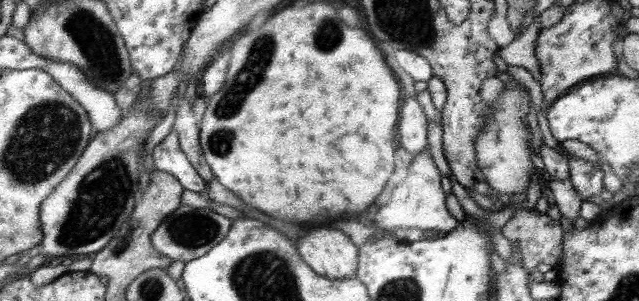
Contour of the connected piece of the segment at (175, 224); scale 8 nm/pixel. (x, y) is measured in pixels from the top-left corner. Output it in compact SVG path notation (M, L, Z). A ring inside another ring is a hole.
M180 205L172 214L166 215L160 226L150 235L154 249L172 261L188 263L200 259L216 247L232 230L232 220L210 209L192 208Z

